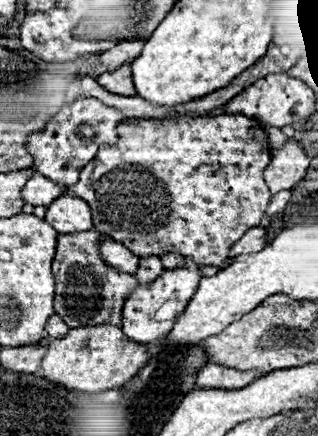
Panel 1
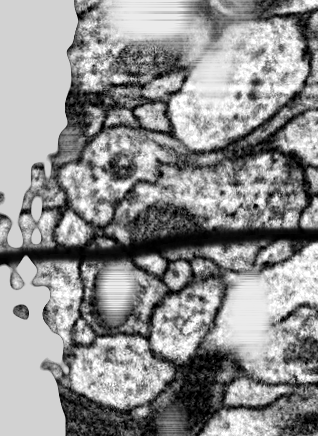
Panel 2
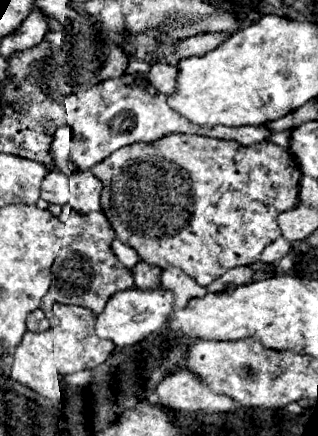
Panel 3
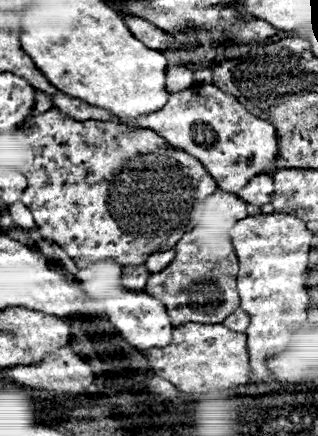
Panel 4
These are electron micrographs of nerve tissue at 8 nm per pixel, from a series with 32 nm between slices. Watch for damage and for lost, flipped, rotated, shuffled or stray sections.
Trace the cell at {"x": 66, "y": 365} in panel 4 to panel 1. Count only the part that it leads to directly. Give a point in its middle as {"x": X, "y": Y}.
{"x": 213, "y": 376}

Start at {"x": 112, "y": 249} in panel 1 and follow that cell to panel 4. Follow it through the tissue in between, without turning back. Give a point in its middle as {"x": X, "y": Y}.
{"x": 156, "y": 264}

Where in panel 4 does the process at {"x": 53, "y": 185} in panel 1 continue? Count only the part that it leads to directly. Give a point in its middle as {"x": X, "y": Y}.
{"x": 258, "y": 191}

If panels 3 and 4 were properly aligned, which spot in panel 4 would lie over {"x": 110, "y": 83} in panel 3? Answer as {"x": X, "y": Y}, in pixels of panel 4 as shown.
{"x": 225, "y": 100}

